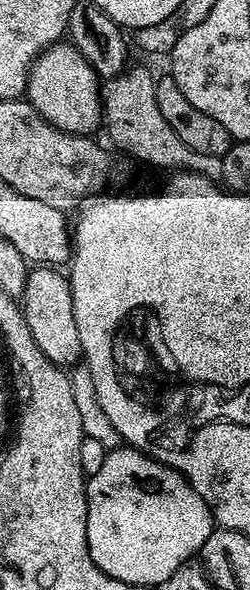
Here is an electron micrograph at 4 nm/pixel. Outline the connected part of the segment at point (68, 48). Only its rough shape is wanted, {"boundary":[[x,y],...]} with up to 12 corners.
{"boundary":[[69,41],[30,65],[25,101],[65,134],[102,117],[100,79]]}

